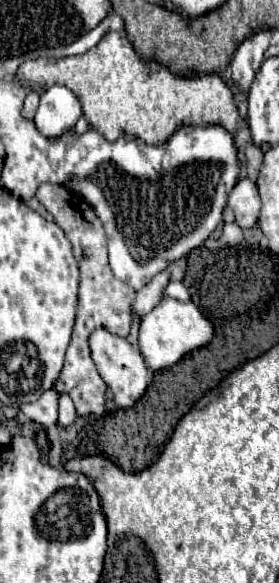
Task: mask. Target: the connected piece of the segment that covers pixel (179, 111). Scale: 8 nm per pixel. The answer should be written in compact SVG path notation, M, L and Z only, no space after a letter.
M124 30L118 32L108 32L94 48L90 48L86 54L80 56L68 56L68 58L36 58L36 60L26 60L20 64L16 72L18 80L22 86L34 90L34 92L44 92L44 86L50 88L54 84L62 84L70 88L82 102L82 110L86 120L94 130L104 134L106 140L114 142L120 134L132 134L148 144L162 144L166 142L172 132L180 126L208 126L208 124L220 124L226 130L230 130L240 146L240 150L246 154L246 164L250 170L250 180L256 182L258 170L262 164L262 150L258 150L252 140L248 128L244 130L244 122L240 118L238 106L234 102L230 86L218 76L218 74L200 74L196 78L186 78L186 76L176 76L172 74L164 64L154 62L154 60L142 60L136 50L132 48L128 36Z

